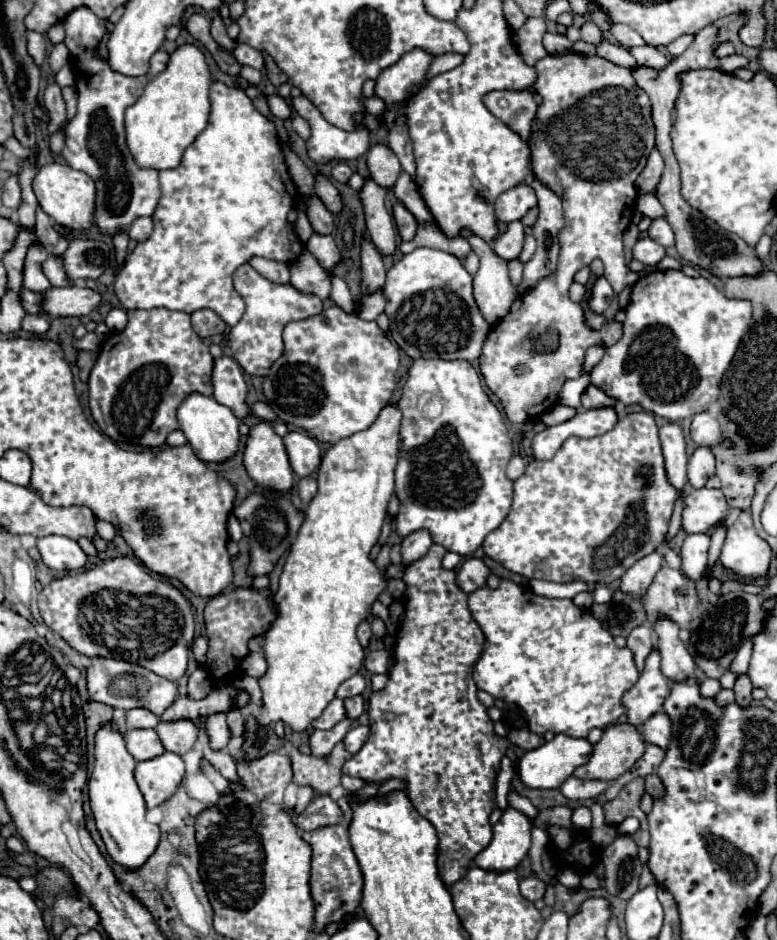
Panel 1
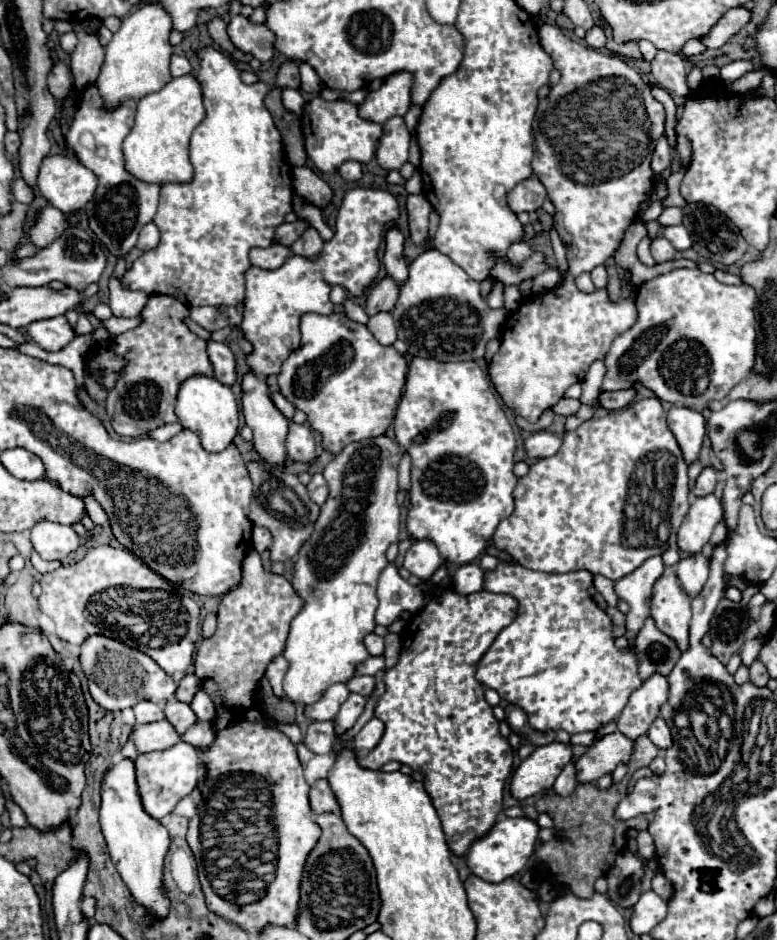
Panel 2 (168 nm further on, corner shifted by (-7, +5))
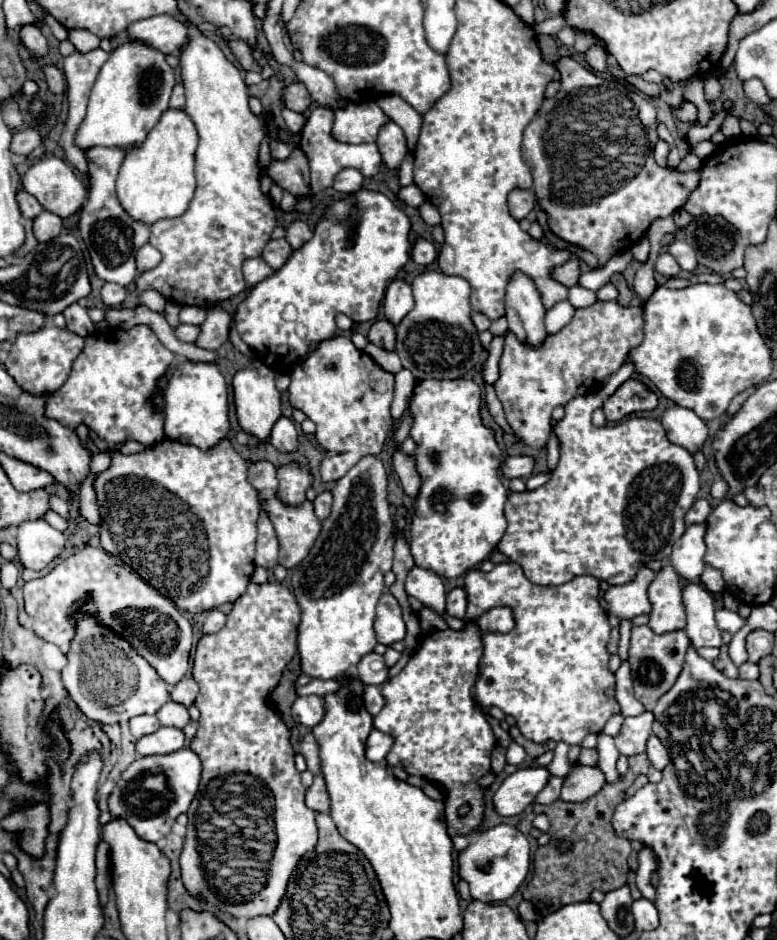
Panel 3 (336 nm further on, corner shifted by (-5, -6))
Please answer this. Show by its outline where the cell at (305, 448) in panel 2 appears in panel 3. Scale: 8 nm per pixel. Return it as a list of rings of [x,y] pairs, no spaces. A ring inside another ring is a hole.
[[[280,417],[272,429],[272,435],[270,435],[270,443],[282,451],[282,453],[294,453],[300,449],[300,443],[298,443],[298,431],[296,431],[296,425],[292,419],[288,417]]]

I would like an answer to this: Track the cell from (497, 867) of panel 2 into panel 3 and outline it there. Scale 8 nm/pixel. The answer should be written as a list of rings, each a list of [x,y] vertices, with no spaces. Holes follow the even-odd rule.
[[[498,825],[488,831],[478,833],[470,845],[460,853],[460,877],[468,881],[470,895],[478,901],[486,903],[500,903],[506,901],[516,893],[516,889],[522,885],[522,881],[528,875],[530,869],[530,843],[512,825]]]

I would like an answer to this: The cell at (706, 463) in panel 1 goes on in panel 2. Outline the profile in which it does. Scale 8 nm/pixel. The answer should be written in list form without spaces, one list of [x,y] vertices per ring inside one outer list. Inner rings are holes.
[[[704,468],[702,474],[698,476],[696,486],[694,486],[692,492],[694,492],[694,496],[708,496],[708,494],[712,494],[714,486],[716,486],[716,472],[714,472],[714,468]]]

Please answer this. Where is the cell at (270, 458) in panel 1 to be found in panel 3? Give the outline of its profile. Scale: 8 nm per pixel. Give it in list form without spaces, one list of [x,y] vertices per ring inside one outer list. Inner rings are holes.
[[[258,367],[258,369],[242,369],[234,377],[234,403],[236,403],[236,417],[240,427],[256,437],[260,443],[270,443],[270,433],[274,423],[282,417],[280,411],[280,391],[274,385],[274,371],[270,367]]]

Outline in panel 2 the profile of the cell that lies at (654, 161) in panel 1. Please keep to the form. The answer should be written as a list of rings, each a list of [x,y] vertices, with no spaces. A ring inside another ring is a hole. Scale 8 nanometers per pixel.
[[[662,136],[662,138],[658,138],[658,144],[656,144],[656,148],[654,148],[652,170],[654,170],[656,174],[662,174],[670,164],[672,164],[672,150],[670,150],[670,146],[668,146],[666,136]]]

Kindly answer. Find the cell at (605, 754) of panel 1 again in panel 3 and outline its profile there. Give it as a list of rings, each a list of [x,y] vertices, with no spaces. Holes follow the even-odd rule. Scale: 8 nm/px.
[[[580,765],[568,773],[562,787],[562,801],[586,801],[604,785],[604,771],[598,765]]]

